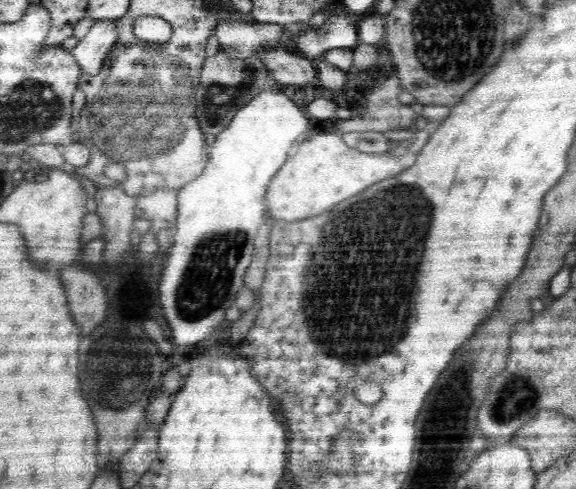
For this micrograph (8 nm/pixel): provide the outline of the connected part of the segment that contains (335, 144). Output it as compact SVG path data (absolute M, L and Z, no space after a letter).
M317 130L308 138L311 140L295 143L297 148L267 185L264 196L267 209L277 220L293 222L317 216L341 200L363 192L367 186L407 168L391 151L373 154L353 150L335 133Z

